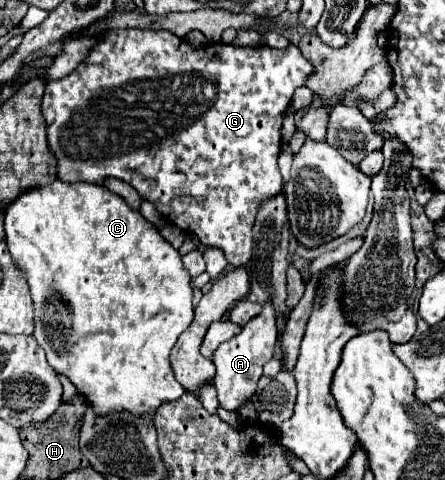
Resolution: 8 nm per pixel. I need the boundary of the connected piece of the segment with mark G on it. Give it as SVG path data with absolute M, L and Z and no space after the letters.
M107 30L89 52L91 54L87 54L71 74L59 80L51 80L43 96L43 116L47 120L49 146L53 146L53 154L59 160L59 166L57 166L59 178L65 182L97 182L97 184L101 184L105 176L121 178L129 182L131 186L135 186L143 198L151 200L155 208L163 216L167 216L173 224L177 224L181 230L189 234L195 234L203 246L221 248L231 266L247 264L253 252L251 228L255 222L257 208L261 200L275 196L279 190L283 190L283 178L277 166L277 160L281 154L283 114L293 98L295 88L303 86L305 78L313 72L313 64L293 44L285 50L271 48L271 46L249 48L249 46L233 46L233 44L221 44L221 42L195 48L185 38L179 38L165 30Z

